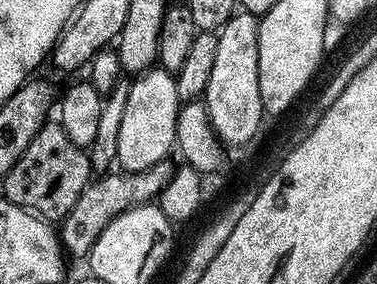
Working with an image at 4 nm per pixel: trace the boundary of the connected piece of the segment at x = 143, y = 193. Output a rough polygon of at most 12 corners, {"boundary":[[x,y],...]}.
{"boundary":[[170,160],[91,180],[61,219],[63,251],[89,259],[104,228],[153,203]]}

